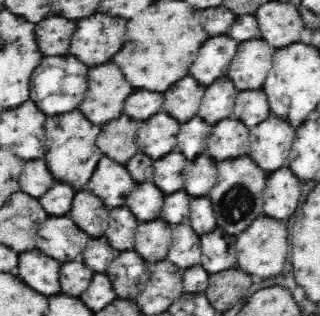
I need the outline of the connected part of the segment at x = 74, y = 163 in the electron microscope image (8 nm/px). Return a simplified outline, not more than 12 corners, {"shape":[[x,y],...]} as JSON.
{"shape":[[78,110],[48,118],[46,162],[82,190],[102,158]]}

